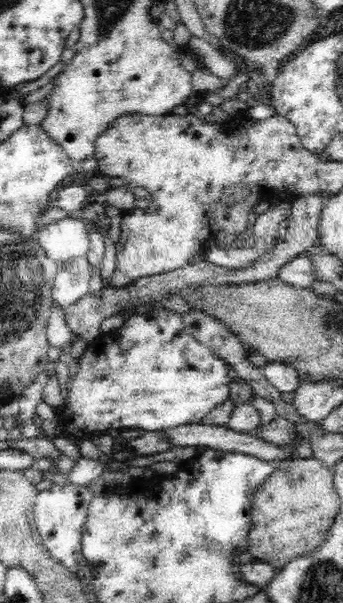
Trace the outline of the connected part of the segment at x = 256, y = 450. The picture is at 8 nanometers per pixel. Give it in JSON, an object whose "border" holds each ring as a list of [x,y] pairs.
{"border":[[[201,422],[187,424],[186,426],[170,427],[170,429],[157,432],[162,433],[162,435],[164,435],[172,443],[173,446],[205,446],[211,449],[244,453],[262,459],[263,461],[275,463],[293,457],[295,449],[294,441],[293,445],[291,445],[290,447],[277,447],[276,445],[267,443],[261,438],[252,436],[250,433],[239,433],[225,426],[207,425]]]}

